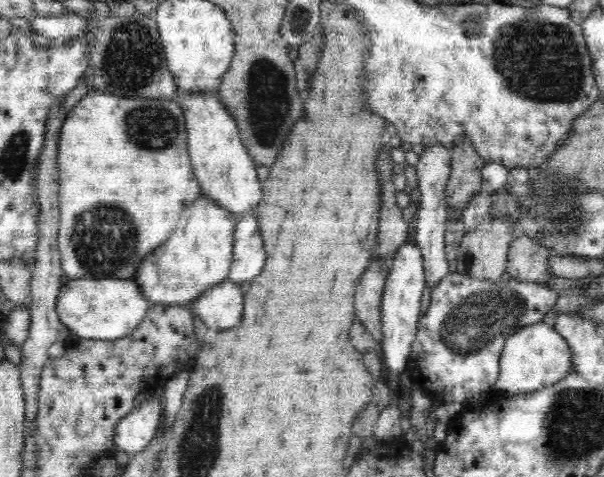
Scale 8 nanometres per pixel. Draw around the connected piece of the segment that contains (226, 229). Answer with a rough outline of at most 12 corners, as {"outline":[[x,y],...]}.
{"outline":[[199,196],[133,280],[185,305],[228,279],[236,218]]}

